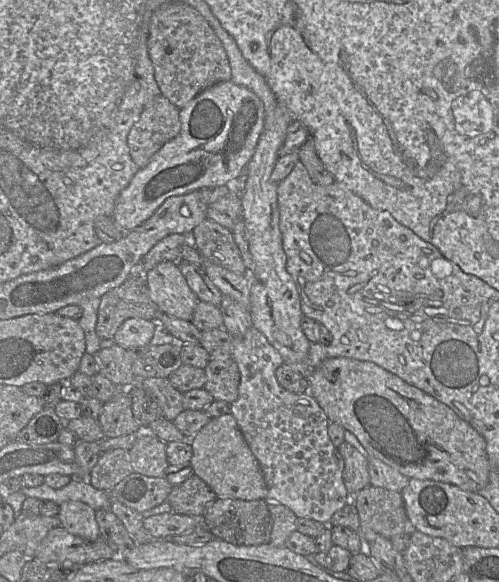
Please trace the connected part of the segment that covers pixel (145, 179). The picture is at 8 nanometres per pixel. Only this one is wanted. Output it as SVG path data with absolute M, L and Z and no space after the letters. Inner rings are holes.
M231 80L217 83L196 95L180 109L179 134L168 141L144 168L138 170L129 185L117 198L112 219L122 232L130 232L149 219L172 196L188 194L195 190L233 185L243 176L252 159L265 121L264 105L248 88Z

